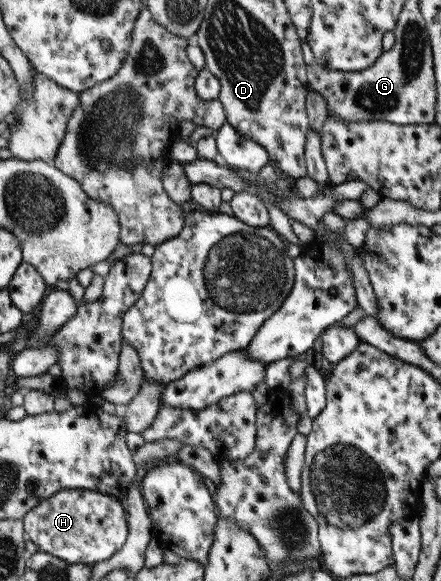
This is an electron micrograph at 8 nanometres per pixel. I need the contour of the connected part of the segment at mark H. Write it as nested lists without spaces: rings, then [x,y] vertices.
[[[58,490],[22,518],[23,531],[42,551],[67,564],[94,564],[110,558],[127,535],[127,515],[118,498],[92,490]]]

